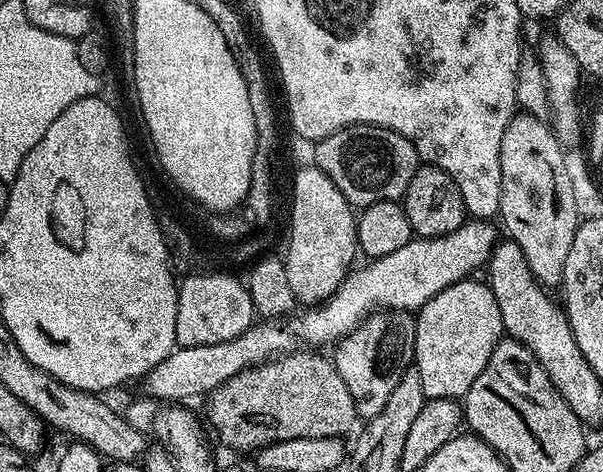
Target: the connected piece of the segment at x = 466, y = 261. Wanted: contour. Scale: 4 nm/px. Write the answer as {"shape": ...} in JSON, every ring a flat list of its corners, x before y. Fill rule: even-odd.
{"shape":[[467,220,455,232,451,232,443,238,418,238,414,236,403,248,398,248,396,252,391,252,391,256,383,256,366,261,365,267,361,271,351,272,343,280,343,284,335,293,330,296,329,301,324,304,313,304,297,318,297,334,302,338,304,345,309,348,325,348,330,344,336,344,349,335,352,330,356,330,362,322,370,316,382,310,404,310,406,312,416,312,421,309,427,300,439,296,443,288,447,288,456,282,466,281,477,269,484,267,489,260,489,254,499,241,497,235,498,227,489,220]]}

